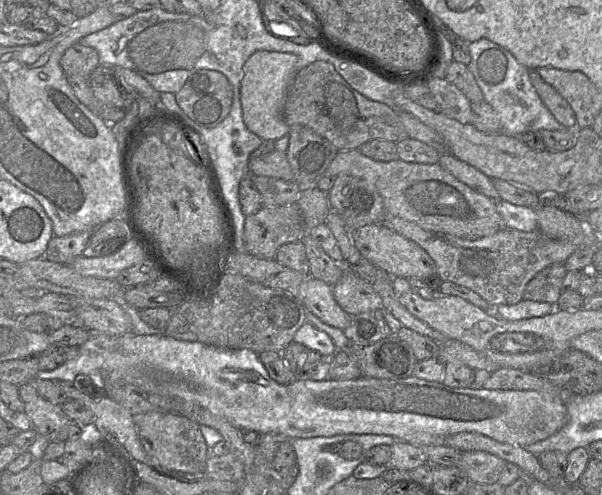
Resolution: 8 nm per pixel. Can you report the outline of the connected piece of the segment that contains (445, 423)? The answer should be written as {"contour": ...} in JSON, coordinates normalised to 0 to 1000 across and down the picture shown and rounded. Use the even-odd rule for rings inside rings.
{"contour":[[[221,671],[206,673],[198,679],[198,707],[158,707],[156,713],[140,713],[123,725],[106,731],[90,747],[65,754],[61,762],[83,766],[88,770],[123,772],[130,760],[141,762],[143,758],[153,770],[153,776],[161,782],[163,798],[174,798],[171,794],[171,766],[206,766],[216,774],[233,780],[234,784],[243,784],[244,788],[249,788],[259,796],[299,804],[312,812],[326,814],[334,822],[346,826],[350,834],[377,848],[395,867],[412,867],[425,871],[430,877],[467,875],[482,887],[551,881],[578,875],[641,877],[653,881],[658,889],[674,891],[693,901],[714,901],[739,899],[743,883],[752,877],[766,873],[787,873],[806,879],[829,893],[875,903],[880,897],[900,891],[922,877],[940,857],[944,848],[940,816],[934,808],[930,808],[927,802],[920,802],[912,796],[900,796],[895,790],[887,788],[817,788],[806,784],[787,786],[781,782],[752,784],[739,778],[734,772],[709,770],[693,764],[688,758],[669,766],[626,766],[603,760],[581,768],[547,766],[540,770],[522,770],[515,766],[493,766],[483,776],[465,776],[455,770],[445,758],[439,737],[430,725],[430,715],[415,705],[372,705],[352,697],[342,697],[332,691],[294,687],[286,681],[274,679],[271,673],[254,677],[228,677]]]}

